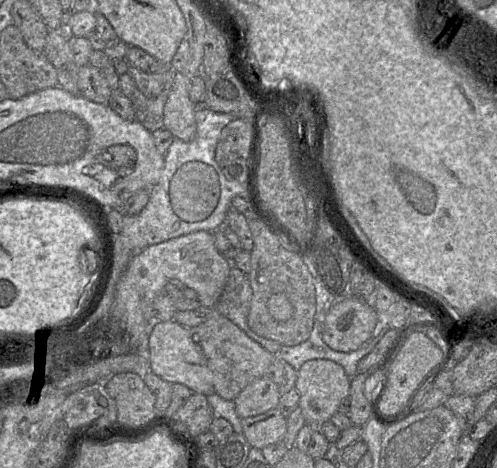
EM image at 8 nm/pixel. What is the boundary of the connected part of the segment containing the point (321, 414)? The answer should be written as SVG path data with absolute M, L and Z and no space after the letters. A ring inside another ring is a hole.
M312 359L306 361L297 371L295 389L299 394L299 407L306 419L306 423L318 427L329 421L338 412L340 402L349 396L351 378L344 368L329 359Z

